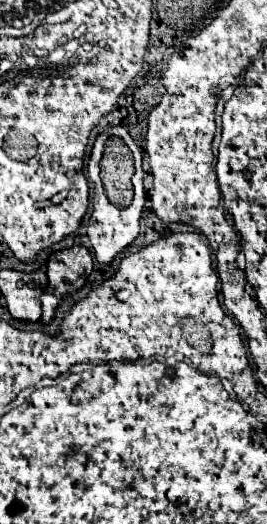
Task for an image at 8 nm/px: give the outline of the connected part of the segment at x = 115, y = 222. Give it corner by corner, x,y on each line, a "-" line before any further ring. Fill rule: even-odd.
120,124
117,129
118,134
113,136
113,138
109,138
109,140
107,140
106,134
101,134
97,137
92,147
87,166
88,178
94,186
93,212
91,212
91,218
89,218
87,236
89,236
89,242
91,242
93,254
95,254
95,258
97,258
101,264
111,264
111,260
113,260
119,252
123,252
123,250
125,250
125,248
127,248
127,246
129,246
129,244
139,236
139,216
141,216
141,210
144,209
146,201
146,194
143,185
145,171
142,169
142,151
130,136
128,127
-
104,147
125,148
125,152
132,152
133,154
136,172
132,178
134,198
133,202
131,202
131,206
117,206
117,204
113,204
113,202
109,202
109,198
105,196
105,190
100,177
100,160
103,155

